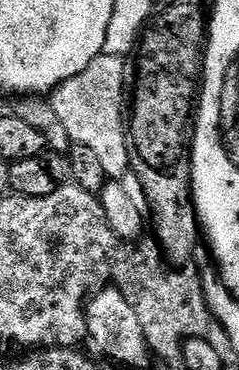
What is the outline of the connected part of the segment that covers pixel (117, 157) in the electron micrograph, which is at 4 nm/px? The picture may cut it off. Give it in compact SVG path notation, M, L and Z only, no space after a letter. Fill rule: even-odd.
M103 51L96 59L92 59L92 63L88 63L88 67L84 67L84 71L80 71L80 75L59 85L48 97L50 106L56 111L60 123L64 123L64 131L68 131L71 142L89 147L100 159L100 164L103 165L106 176L110 179L120 179L125 173L131 172L130 152L126 142L128 121L124 116L124 109L122 113L122 96L125 93L127 96L128 93L128 73L126 77L126 65L122 61L125 60L119 54Z

